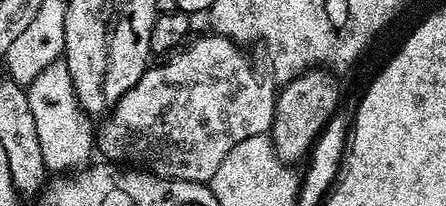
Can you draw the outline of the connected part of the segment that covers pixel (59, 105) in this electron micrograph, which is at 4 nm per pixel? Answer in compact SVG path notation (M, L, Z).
M63 59L55 60L27 87L30 110L34 113L34 126L38 126L38 142L42 142L44 167L49 173L64 174L89 163L88 155L94 152L94 132L87 112L78 102L70 70Z

